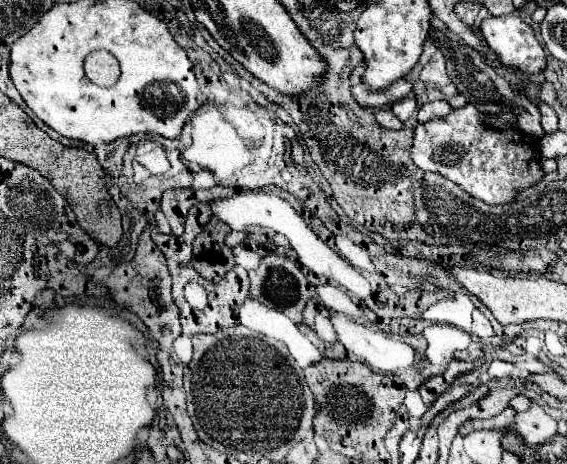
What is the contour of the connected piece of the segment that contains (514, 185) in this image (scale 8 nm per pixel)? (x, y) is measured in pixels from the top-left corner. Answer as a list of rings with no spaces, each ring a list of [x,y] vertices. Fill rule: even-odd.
[[[471,103],[463,109],[455,109],[445,119],[417,123],[413,129],[411,159],[423,171],[447,177],[465,193],[489,205],[511,203],[519,191],[533,187],[543,177],[537,141],[515,129],[491,129]]]

